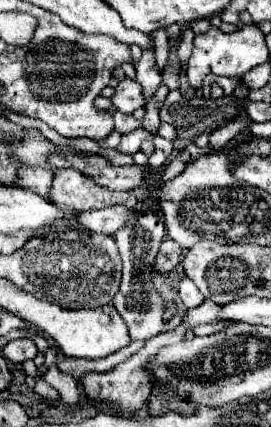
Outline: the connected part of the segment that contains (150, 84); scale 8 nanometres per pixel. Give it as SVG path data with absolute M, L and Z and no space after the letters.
M144 51L140 61L134 67L136 67L136 81L142 85L146 101L150 101L154 97L158 85L162 83L162 79L160 79L160 67L156 65L154 51Z

